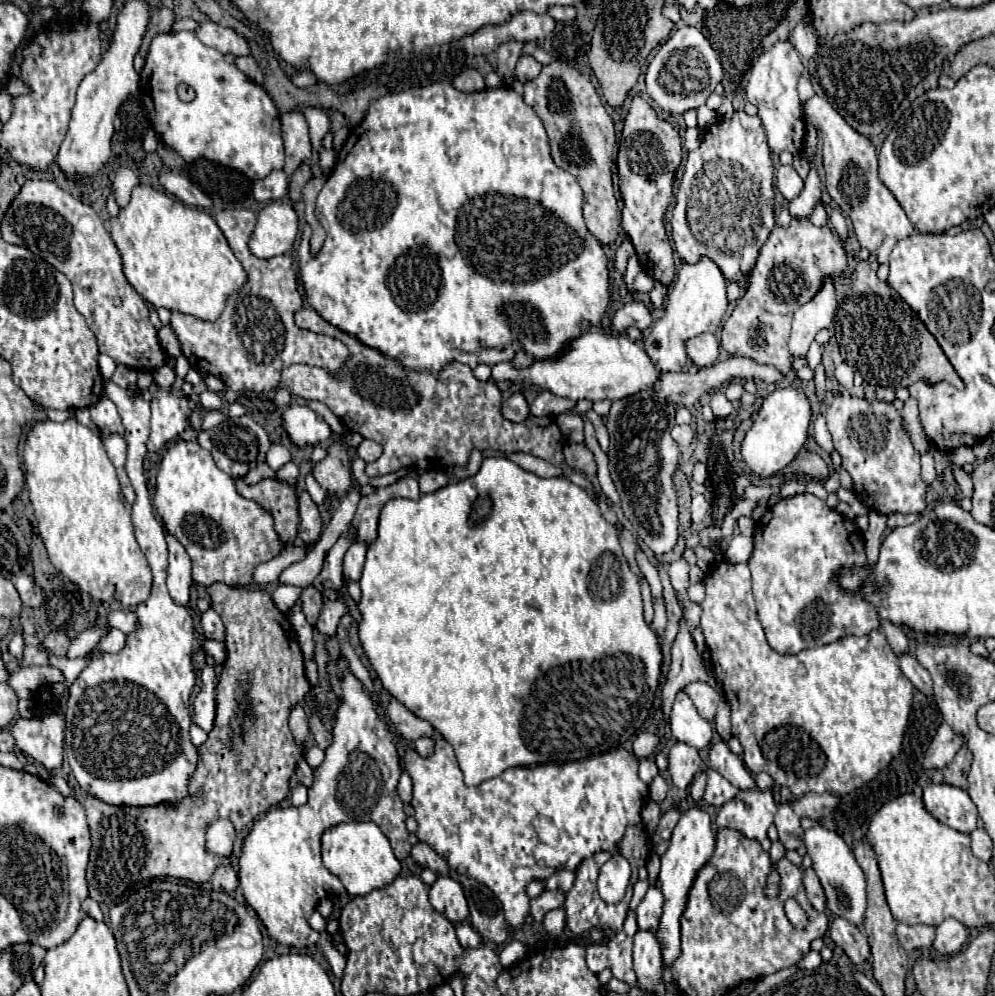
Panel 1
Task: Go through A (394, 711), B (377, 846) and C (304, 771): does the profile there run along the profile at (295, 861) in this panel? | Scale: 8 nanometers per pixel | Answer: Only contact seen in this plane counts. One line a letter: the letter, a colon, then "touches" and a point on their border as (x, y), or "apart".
A: touches (390, 725)
B: touches (346, 823)
C: touches (313, 779)

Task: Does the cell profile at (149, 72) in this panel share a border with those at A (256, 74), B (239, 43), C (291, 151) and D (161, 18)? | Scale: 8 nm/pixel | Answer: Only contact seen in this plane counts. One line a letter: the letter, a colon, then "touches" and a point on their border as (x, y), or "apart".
A: touches (245, 74)
B: touches (206, 44)
C: touches (283, 141)
D: touches (152, 39)

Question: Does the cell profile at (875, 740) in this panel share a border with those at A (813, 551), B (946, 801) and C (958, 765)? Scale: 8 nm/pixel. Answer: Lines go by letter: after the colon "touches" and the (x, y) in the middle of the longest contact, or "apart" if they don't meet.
A: touches (803, 648)
B: apart
C: apart

